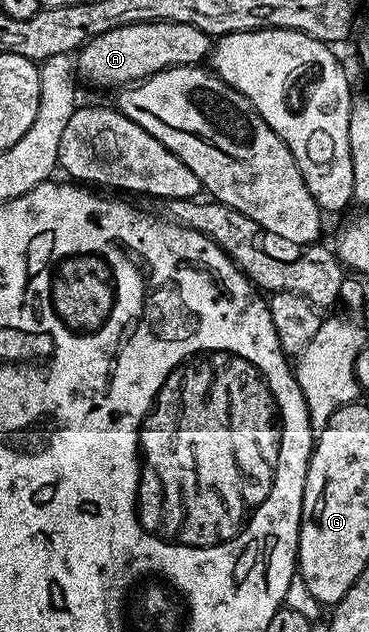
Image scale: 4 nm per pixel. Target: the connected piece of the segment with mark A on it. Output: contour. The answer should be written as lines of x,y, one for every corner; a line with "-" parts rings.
145,22
144,24
126,24
120,28
113,28
108,32
102,32
100,36
95,36
87,44
84,44
82,48
78,49
77,57
79,56
79,72
87,80
92,80
95,84
123,84
119,86
131,86
140,80
147,79
148,76
152,76
154,72
164,72
166,68
186,68
188,66
199,66
204,63
210,57
213,51
212,37
207,36
201,30
197,30
197,26
185,26
184,24
178,24
177,22

